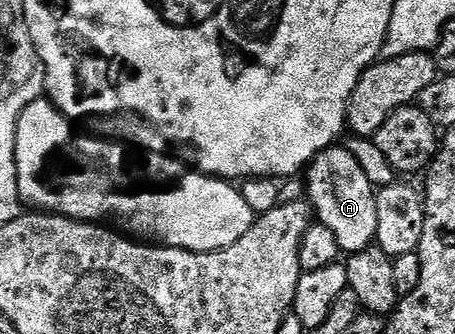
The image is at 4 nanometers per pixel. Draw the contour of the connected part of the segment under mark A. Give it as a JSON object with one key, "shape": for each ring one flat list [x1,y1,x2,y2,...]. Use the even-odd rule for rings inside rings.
{"shape":[[343,145,324,150,306,168,307,194,314,214,335,234,344,254,363,252,376,242,378,203,376,188,369,181,355,155]]}

